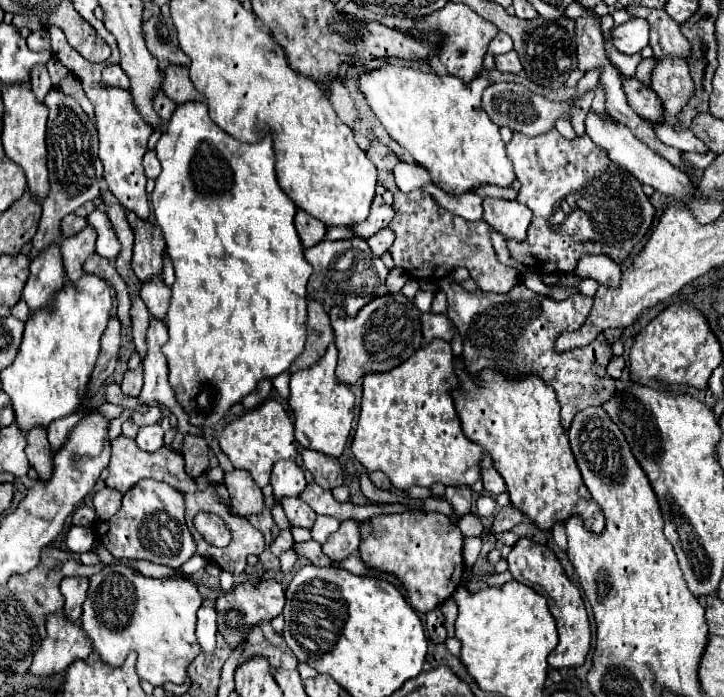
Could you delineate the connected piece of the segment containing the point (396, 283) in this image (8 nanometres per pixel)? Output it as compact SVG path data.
M392 268L390 270L390 274L388 274L388 278L386 278L386 288L388 288L388 292L400 292L402 290L402 286L406 284L406 280L408 280L408 274L406 272L402 272L400 268Z

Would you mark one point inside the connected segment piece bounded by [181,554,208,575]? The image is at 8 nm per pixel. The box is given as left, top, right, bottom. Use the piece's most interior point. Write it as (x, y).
(197, 562)

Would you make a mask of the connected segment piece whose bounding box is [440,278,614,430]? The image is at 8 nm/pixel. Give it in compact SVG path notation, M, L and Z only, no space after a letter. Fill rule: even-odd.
M444 278L440 282L440 290L444 290L450 296L448 318L460 330L460 336L464 342L462 358L466 362L468 372L474 374L482 368L494 368L508 374L512 372L538 374L546 384L550 384L556 390L558 402L562 406L564 430L570 428L572 418L580 410L588 406L600 406L612 396L614 380L606 372L606 366L612 358L612 350L602 334L588 346L577 347L567 353L554 352L554 340L556 336L560 336L560 332L576 330L578 326L582 326L582 322L586 320L592 308L592 298L574 294L562 302L556 302L548 296L528 290L524 284L516 284L506 294L488 294L478 290L480 308L470 322L464 322L460 314L452 308L452 304L454 304L454 296L464 294L466 290L452 278Z

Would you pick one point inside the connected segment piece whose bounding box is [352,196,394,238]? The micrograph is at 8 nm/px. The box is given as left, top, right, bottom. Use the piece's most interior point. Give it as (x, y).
(380, 214)

